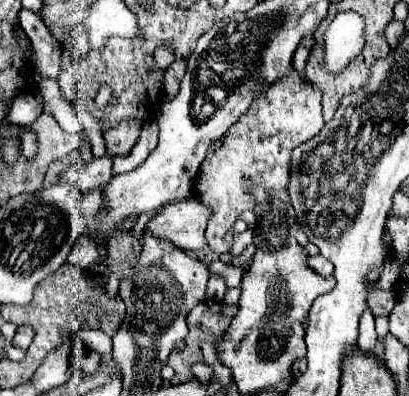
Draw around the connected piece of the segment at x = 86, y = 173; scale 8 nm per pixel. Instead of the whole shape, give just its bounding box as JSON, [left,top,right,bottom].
[59,157,111,193]

